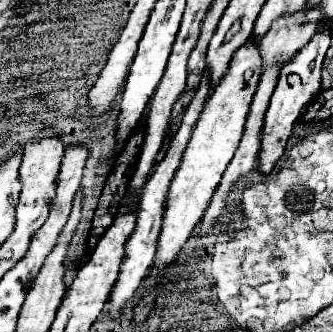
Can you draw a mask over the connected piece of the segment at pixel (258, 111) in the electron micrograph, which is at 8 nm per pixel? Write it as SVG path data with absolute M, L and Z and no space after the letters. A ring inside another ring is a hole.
M283 61L273 63L273 65L271 65L271 67L267 67L267 69L265 69L265 73L263 73L263 79L261 79L261 83L259 83L259 87L257 87L255 99L253 99L253 103L251 103L251 111L249 111L249 117L247 117L247 125L245 125L245 131L243 131L241 143L239 143L239 147L237 147L237 151L235 151L235 157L231 159L231 163L227 165L227 169L225 169L225 173L223 173L223 179L221 179L219 187L217 187L217 191L215 191L215 195L213 195L211 203L209 203L209 209L205 211L205 217L203 217L203 223L201 223L201 225L203 225L203 235L201 235L201 237L205 237L205 235L209 233L209 229L213 227L213 223L215 223L215 221L221 221L221 227L231 227L231 223L233 223L233 221L231 221L231 217L221 215L221 211L225 209L227 195L229 195L231 187L235 185L237 177L247 175L247 173L253 169L255 159L257 159L257 155L259 155L259 151L261 151L261 133L263 133L265 111L267 111L267 107L269 107L269 99L271 99L271 95L273 95L275 87L277 87L277 79L279 79L279 69L281 69L281 63L283 63Z

